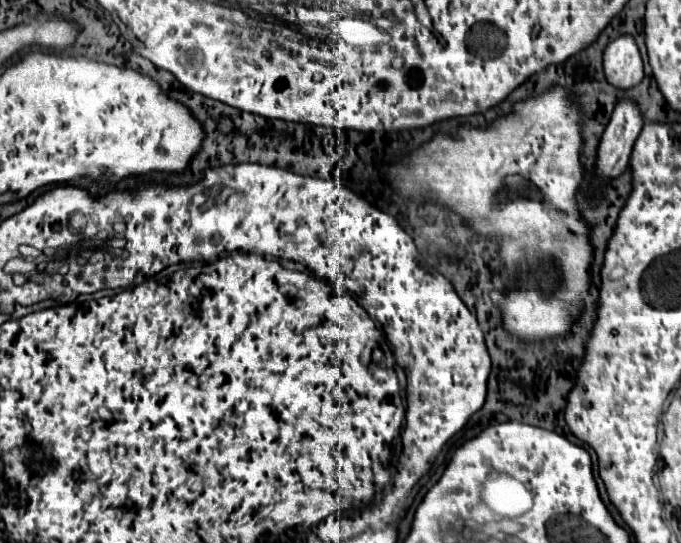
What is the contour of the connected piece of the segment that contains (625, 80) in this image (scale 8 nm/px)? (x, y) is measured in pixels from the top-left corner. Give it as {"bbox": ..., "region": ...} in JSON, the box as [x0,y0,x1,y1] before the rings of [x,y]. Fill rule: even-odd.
{"bbox":[603,34,643,88],"region":[[[621,34],[607,44],[603,54],[603,66],[607,80],[617,88],[631,88],[643,78],[643,60],[635,38]]]}

